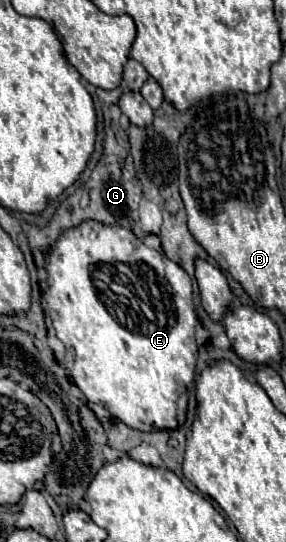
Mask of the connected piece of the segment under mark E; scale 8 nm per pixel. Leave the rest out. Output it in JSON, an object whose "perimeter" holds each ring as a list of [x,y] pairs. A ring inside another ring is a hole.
{"perimeter":[[[86,220],[66,230],[50,248],[46,270],[50,284],[44,296],[46,308],[52,316],[56,336],[66,344],[64,362],[88,402],[106,406],[114,418],[142,432],[182,426],[198,356],[194,338],[198,318],[192,304],[192,282],[184,268],[158,250],[144,246],[126,228]]]}

